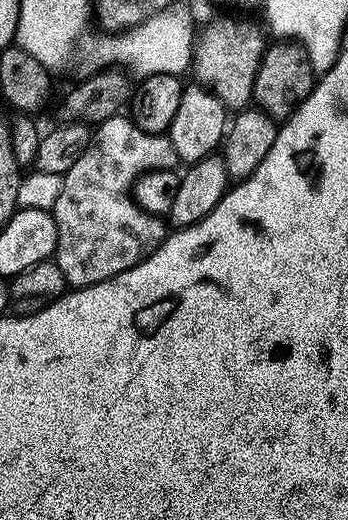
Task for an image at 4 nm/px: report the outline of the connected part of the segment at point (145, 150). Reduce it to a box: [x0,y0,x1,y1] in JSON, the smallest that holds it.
[51,116,179,288]

